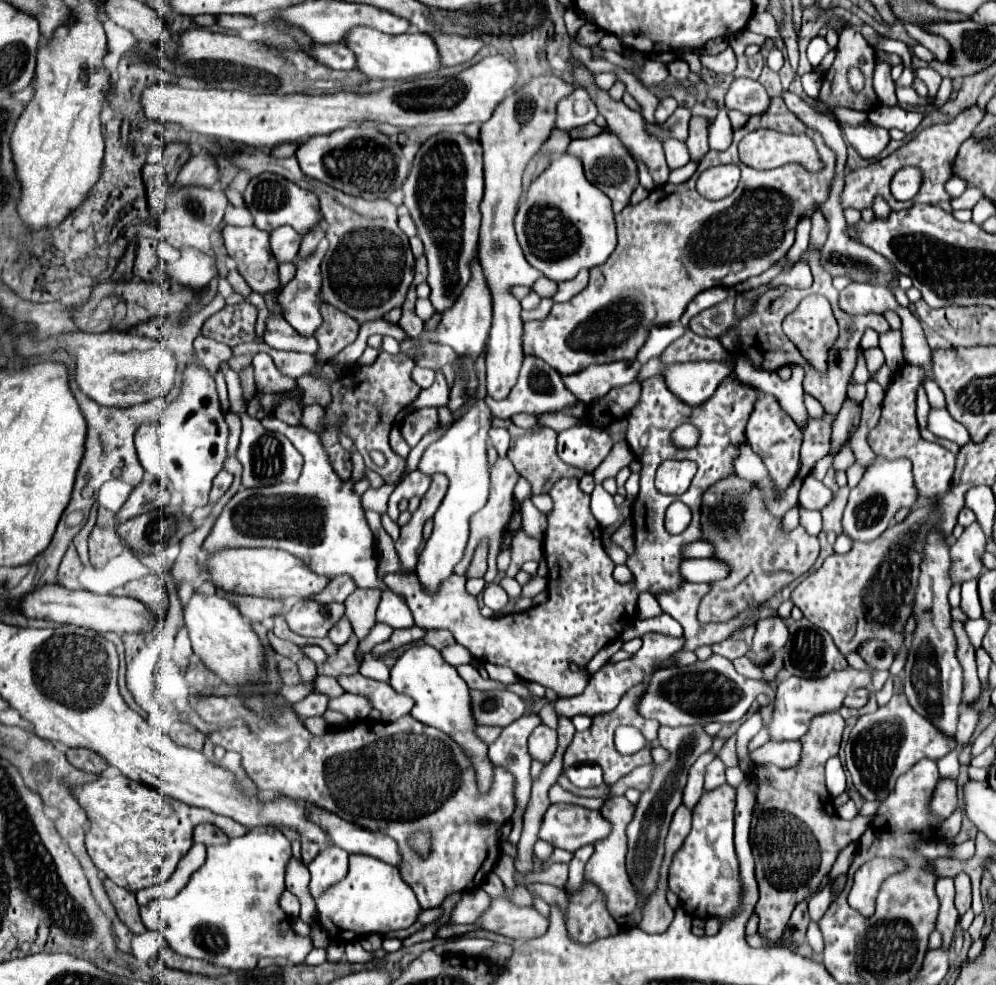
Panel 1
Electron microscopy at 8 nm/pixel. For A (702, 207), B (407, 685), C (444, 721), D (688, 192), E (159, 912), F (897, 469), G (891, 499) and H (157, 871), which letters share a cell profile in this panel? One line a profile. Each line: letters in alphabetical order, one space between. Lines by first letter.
A D
B C
E
F G
H

